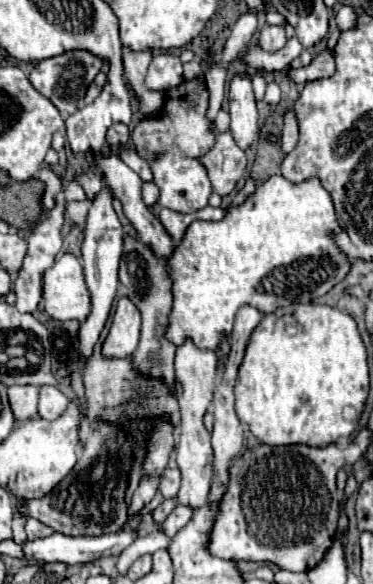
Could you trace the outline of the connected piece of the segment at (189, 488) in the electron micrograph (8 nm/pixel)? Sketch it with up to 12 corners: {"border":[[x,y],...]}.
{"border":[[191,342],[175,356],[181,408],[177,500],[203,506],[213,480],[203,416],[217,386],[217,354]]}

